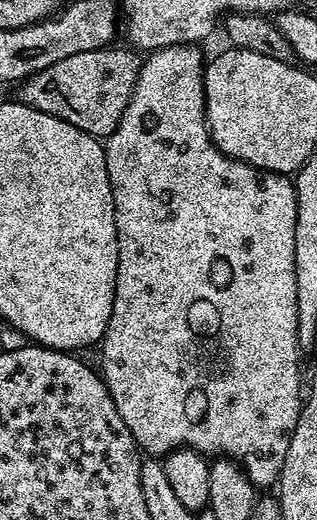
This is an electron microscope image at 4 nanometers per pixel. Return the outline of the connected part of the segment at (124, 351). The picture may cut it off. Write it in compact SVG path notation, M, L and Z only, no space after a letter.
M178 44L168 48L157 48L142 61L139 67L139 81L125 114L113 130L113 134L106 137L103 153L109 170L109 182L113 190L113 206L115 207L115 221L117 222L117 250L119 261L117 262L117 282L113 294L113 310L109 318L109 326L105 330L101 341L103 348L103 368L101 375L107 383L109 394L113 398L113 406L117 406L117 414L121 414L125 426L129 426L129 434L133 434L135 443L148 457L162 458L169 452L175 452L179 448L192 448L203 453L208 458L230 458L238 462L243 473L251 480L256 489L267 490L276 483L281 474L281 466L285 462L285 453L289 451L289 438L293 438L293 426L297 426L299 406L301 403L301 384L299 388L299 355L301 349L297 338L297 274L295 273L295 259L293 258L293 246L295 245L295 231L297 230L297 198L295 197L295 185L286 175L273 172L260 171L252 164L246 164L240 160L234 160L225 155L223 151L211 140L211 129L207 126L207 99L203 89L203 73L205 71L205 56L199 53L200 49L193 44Z

